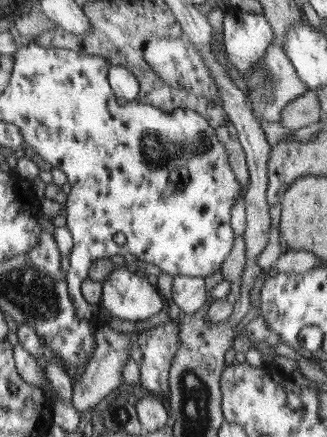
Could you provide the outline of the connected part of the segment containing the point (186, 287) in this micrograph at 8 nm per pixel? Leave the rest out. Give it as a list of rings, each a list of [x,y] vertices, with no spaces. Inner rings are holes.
[[[174,276],[171,296],[181,311],[192,315],[206,302],[208,290],[203,277]]]

